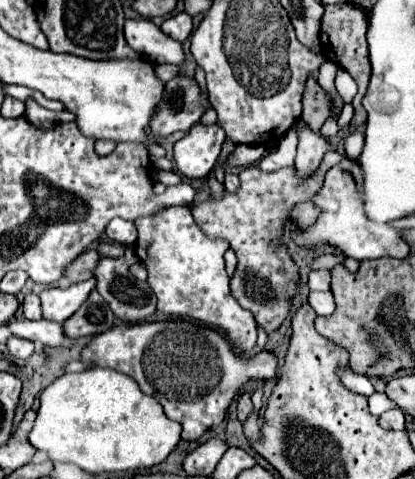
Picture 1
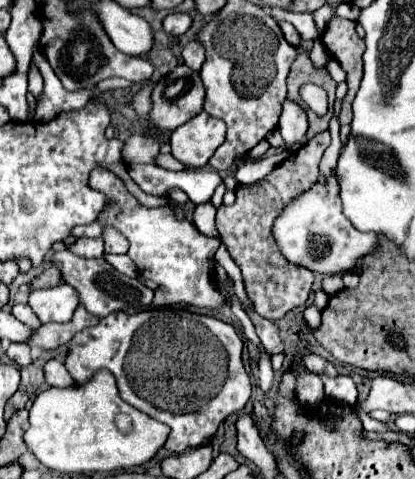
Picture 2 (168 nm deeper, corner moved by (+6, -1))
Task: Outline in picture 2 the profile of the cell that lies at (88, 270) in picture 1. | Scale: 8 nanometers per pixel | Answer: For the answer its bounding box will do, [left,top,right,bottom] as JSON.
[29,266,61,290]

